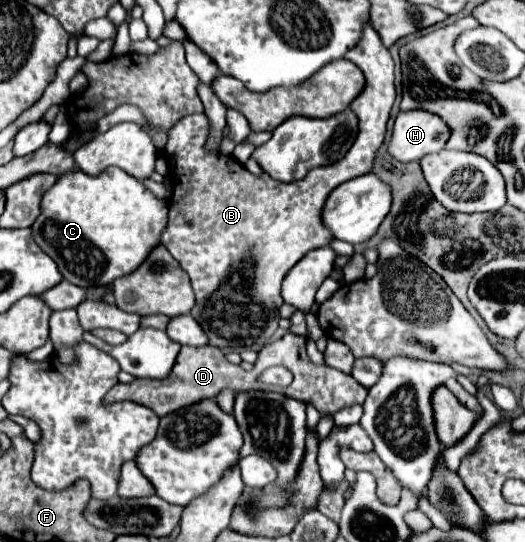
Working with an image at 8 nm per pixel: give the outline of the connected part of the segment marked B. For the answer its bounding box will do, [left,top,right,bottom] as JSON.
[161,24,395,348]

